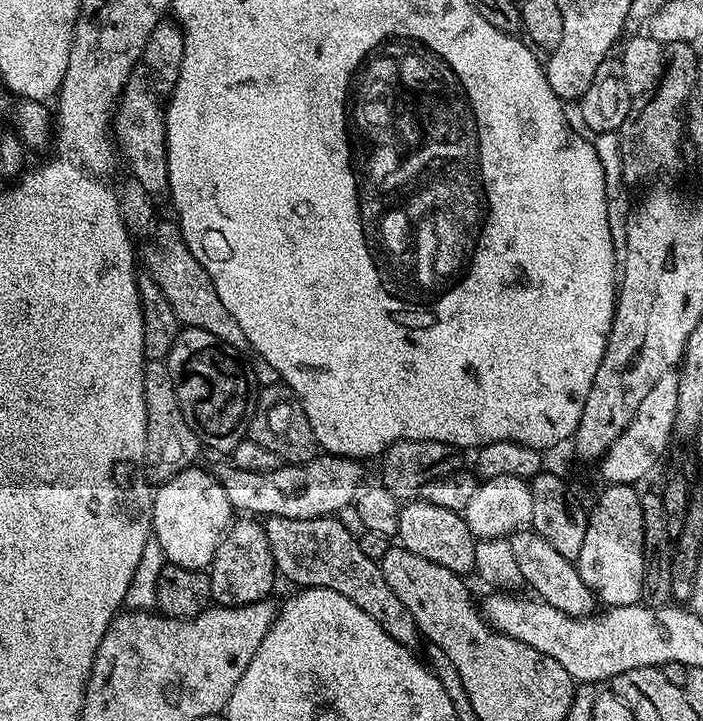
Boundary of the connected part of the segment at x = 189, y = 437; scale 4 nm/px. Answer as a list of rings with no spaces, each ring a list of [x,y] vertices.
[[[150,360],[144,366],[144,397],[146,398],[146,450],[144,474],[153,485],[159,486],[165,480],[174,478],[182,470],[197,463],[196,455],[202,452],[199,438],[190,430],[178,402],[176,387],[167,363]]]

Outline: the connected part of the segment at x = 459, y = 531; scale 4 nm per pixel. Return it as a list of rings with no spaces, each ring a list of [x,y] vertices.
[[[413,498],[400,509],[396,536],[403,548],[422,558],[430,558],[430,562],[438,562],[438,566],[446,566],[446,570],[468,574],[474,569],[478,540],[472,535],[470,526],[466,526],[463,515],[459,512],[434,506],[434,502]]]

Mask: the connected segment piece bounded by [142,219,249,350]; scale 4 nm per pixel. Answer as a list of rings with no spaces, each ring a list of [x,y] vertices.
[[[161,219],[155,226],[154,241],[145,243],[142,248],[142,264],[146,267],[147,275],[158,282],[158,290],[166,294],[166,302],[174,310],[174,314],[180,319],[181,325],[185,328],[197,328],[207,330],[209,334],[214,334],[214,338],[222,338],[237,350],[244,350],[249,347],[246,334],[242,334],[242,326],[234,322],[234,314],[222,306],[222,298],[218,298],[218,290],[214,290],[214,282],[210,274],[205,270],[204,264],[190,254],[187,244],[180,237],[180,229],[171,219]]]

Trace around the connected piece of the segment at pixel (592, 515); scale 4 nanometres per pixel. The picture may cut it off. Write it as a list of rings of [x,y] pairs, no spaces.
[[[608,484],[605,492],[596,500],[596,505],[591,505],[588,513],[588,525],[586,526],[586,539],[582,542],[582,554],[578,554],[575,565],[582,582],[592,591],[592,595],[601,605],[608,608],[617,608],[618,606],[630,606],[631,604],[641,603],[640,595],[642,594],[642,574],[644,573],[644,527],[642,526],[642,502],[640,501],[641,493],[631,484]]]

